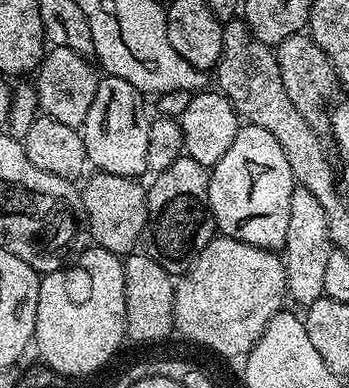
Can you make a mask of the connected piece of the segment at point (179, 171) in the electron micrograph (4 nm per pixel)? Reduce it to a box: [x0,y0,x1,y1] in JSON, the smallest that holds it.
[142,156,217,276]

